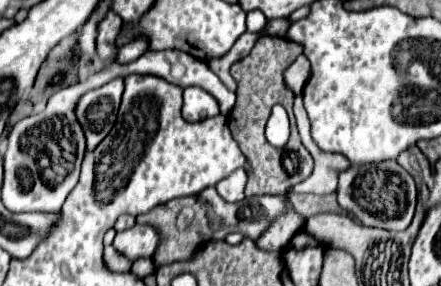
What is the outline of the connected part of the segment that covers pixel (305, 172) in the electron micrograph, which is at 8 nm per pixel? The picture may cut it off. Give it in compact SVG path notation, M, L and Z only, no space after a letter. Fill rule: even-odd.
M264 35L256 41L254 49L250 51L248 57L236 61L230 69L232 77L238 83L236 89L236 105L228 115L228 123L230 123L230 131L234 135L234 139L238 141L242 153L246 155L246 159L252 163L252 177L248 177L248 185L246 185L246 197L254 197L254 195L284 195L288 193L290 187L294 187L296 183L304 181L306 177L312 175L312 157L310 153L302 147L296 125L294 125L294 113L292 113L292 103L294 103L294 93L290 93L288 85L284 83L282 75L284 71L296 61L298 55L302 55L302 45L296 45L294 41L282 39L282 37L270 37ZM280 103L284 105L284 109L290 115L290 123L292 123L292 135L290 141L284 147L272 147L264 135L264 129L272 107Z

